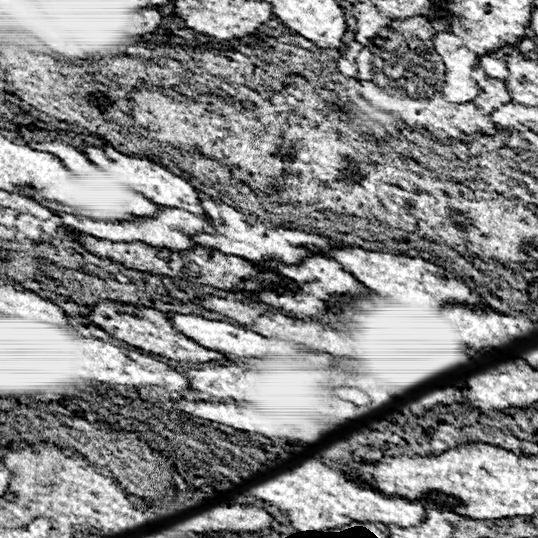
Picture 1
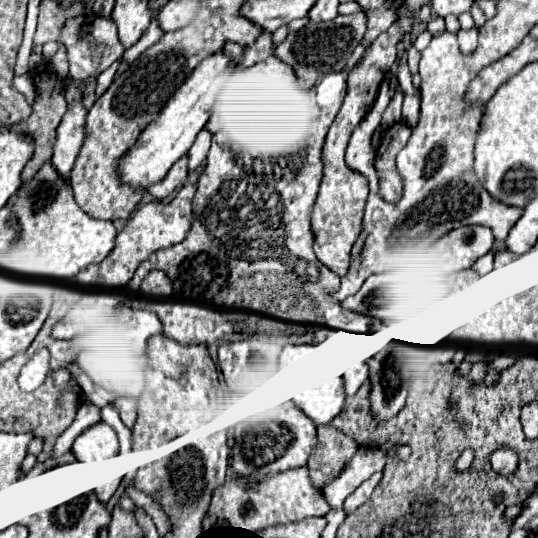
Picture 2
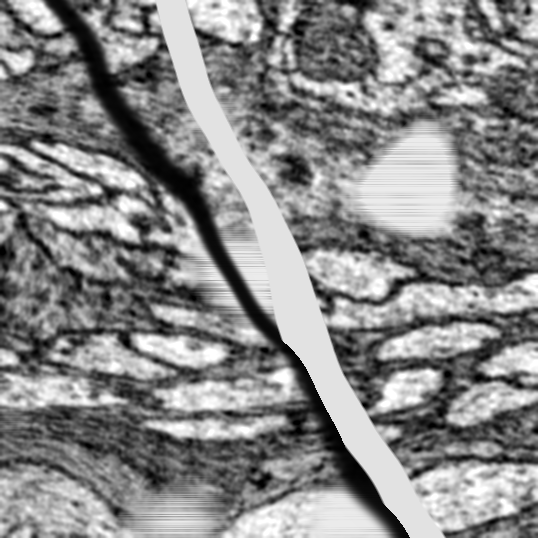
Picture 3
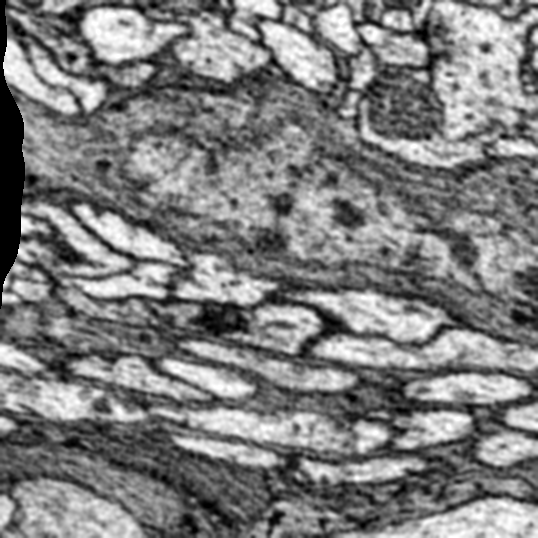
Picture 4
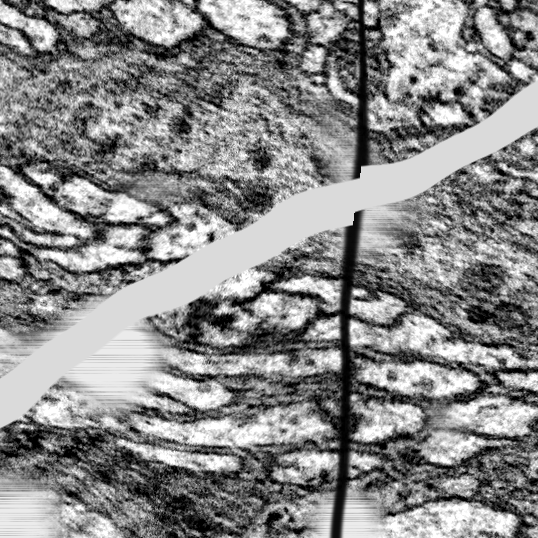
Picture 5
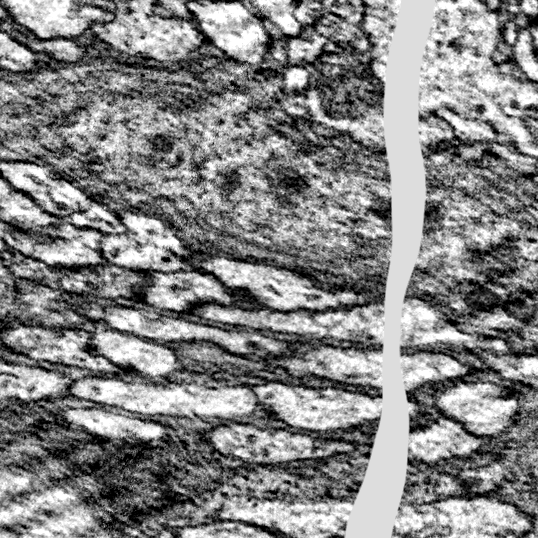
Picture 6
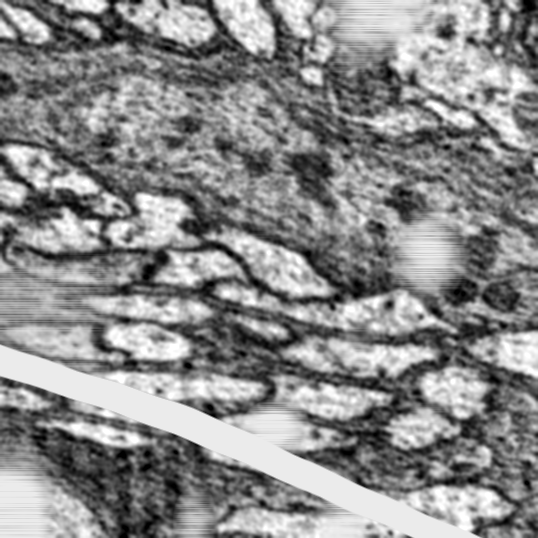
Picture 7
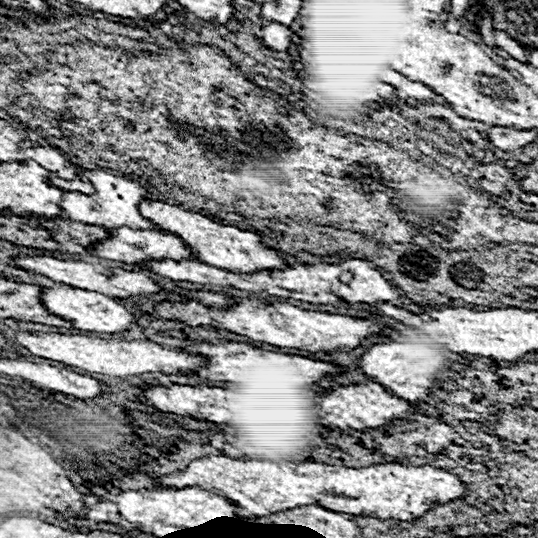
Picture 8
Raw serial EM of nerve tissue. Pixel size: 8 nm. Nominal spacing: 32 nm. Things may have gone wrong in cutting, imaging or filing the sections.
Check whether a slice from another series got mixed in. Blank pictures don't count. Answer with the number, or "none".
2

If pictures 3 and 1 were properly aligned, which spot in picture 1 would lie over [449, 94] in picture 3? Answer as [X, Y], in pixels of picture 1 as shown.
[506, 112]

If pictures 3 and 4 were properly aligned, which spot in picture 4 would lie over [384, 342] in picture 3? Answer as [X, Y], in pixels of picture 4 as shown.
[426, 382]

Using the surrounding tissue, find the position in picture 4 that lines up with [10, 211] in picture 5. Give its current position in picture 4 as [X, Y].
[47, 241]

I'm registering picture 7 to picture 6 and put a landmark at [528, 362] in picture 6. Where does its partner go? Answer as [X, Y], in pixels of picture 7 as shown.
[509, 346]

